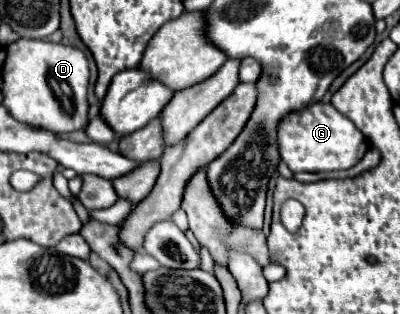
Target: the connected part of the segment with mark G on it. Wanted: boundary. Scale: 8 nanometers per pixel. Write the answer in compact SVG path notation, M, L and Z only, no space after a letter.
M317 102L300 113L290 113L290 117L284 117L284 125L280 125L280 147L280 155L292 173L322 173L356 165L370 143L354 123L331 103Z

